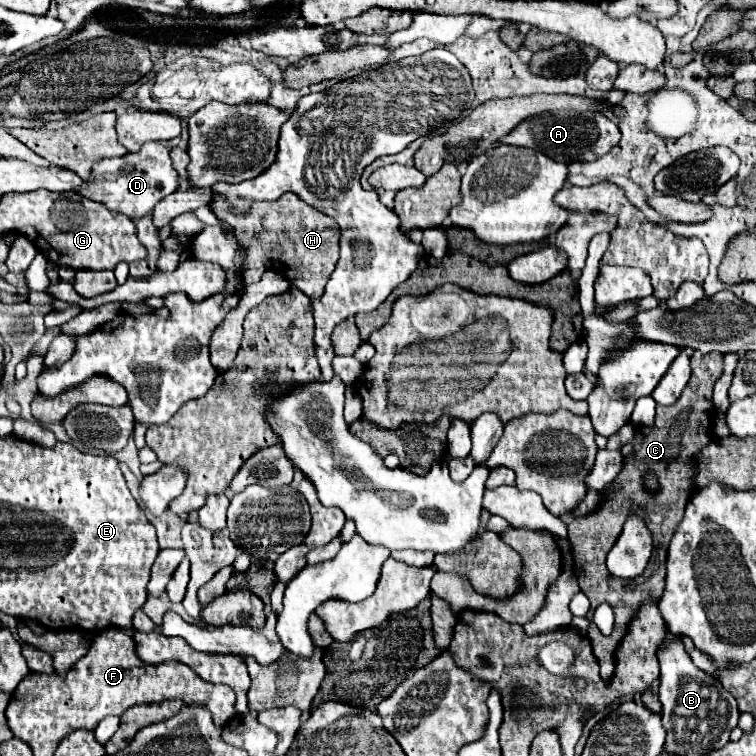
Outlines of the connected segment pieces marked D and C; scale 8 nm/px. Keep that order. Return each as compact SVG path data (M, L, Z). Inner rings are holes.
M146 142L140 152L122 158L104 158L94 164L94 180L84 182L80 194L102 202L112 212L122 212L128 218L138 218L154 210L154 206L178 188L178 174L172 168L168 148L162 142Z
M694 352L690 360L692 360L692 376L686 388L682 390L682 396L676 400L676 404L658 406L654 426L638 426L634 440L622 448L624 468L616 476L616 480L608 486L604 504L592 516L566 520L570 522L568 540L572 542L574 574L578 578L580 590L588 596L592 606L586 616L590 620L590 628L586 636L592 642L592 650L600 664L600 676L604 682L608 682L614 676L618 644L626 636L630 622L638 614L638 608L646 600L650 598L658 600L662 596L664 576L666 576L666 548L676 526L684 516L684 508L690 498L692 476L694 476L690 468L690 456L694 456L700 448L712 442L712 424L710 424L714 420L712 386L716 378L722 374L722 354ZM650 472L658 476L658 488L654 492L644 488L644 476ZM632 514L644 518L646 526L654 530L654 556L648 566L652 574L648 574L646 586L634 586L632 578L630 580L616 578L606 568L606 554L614 546L614 536L620 536L626 518ZM602 602L608 602L616 612L616 622L610 636L604 636L598 630L598 626L592 622L594 608L600 606Z

